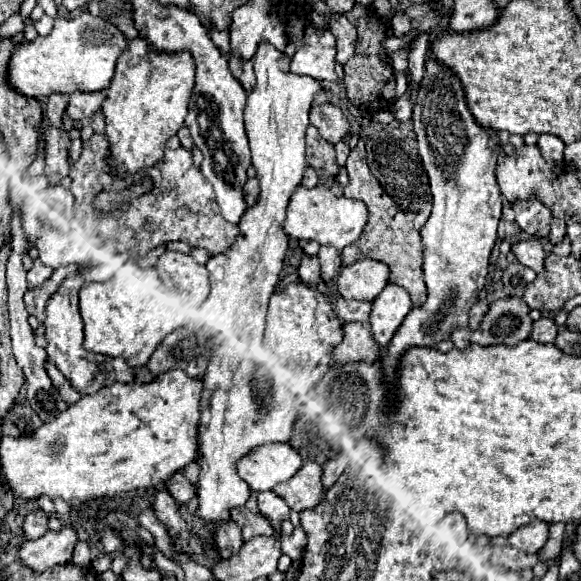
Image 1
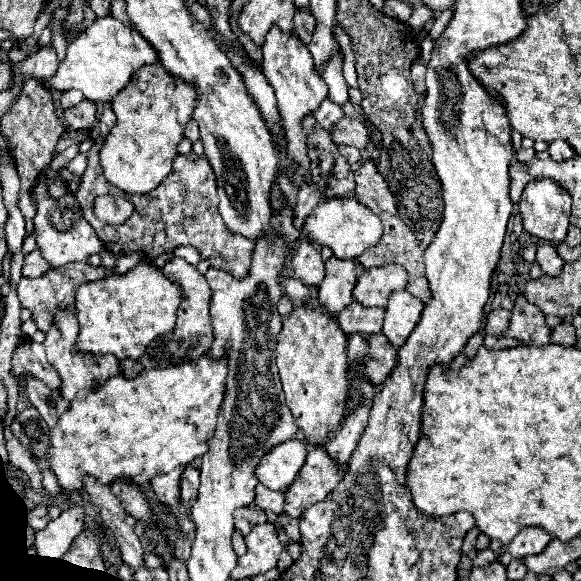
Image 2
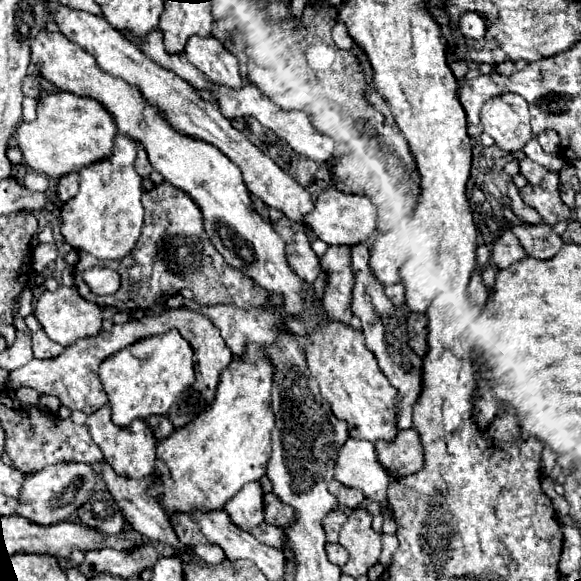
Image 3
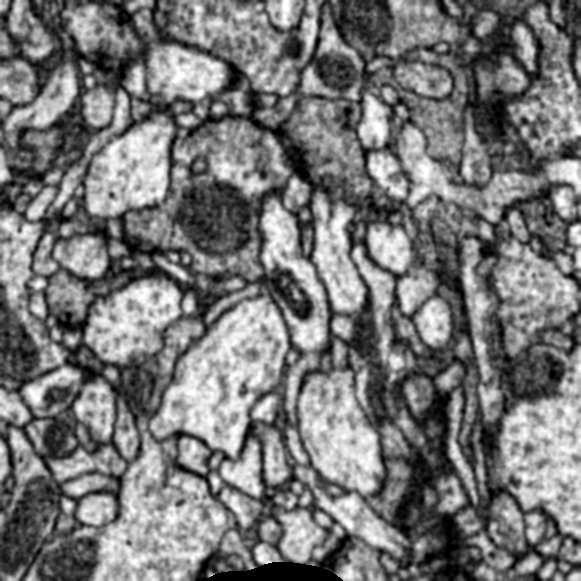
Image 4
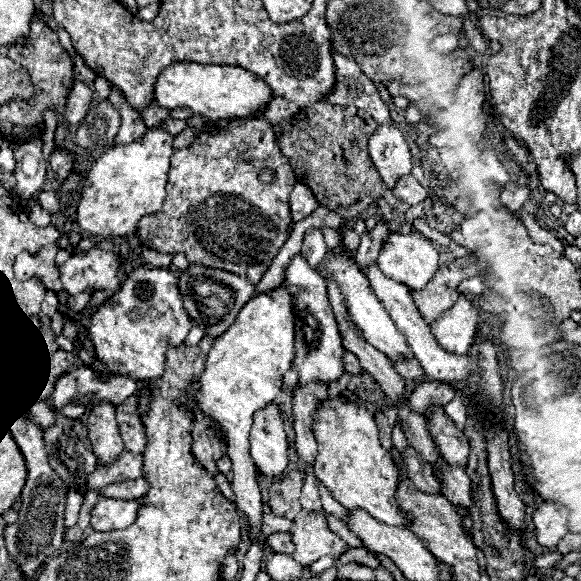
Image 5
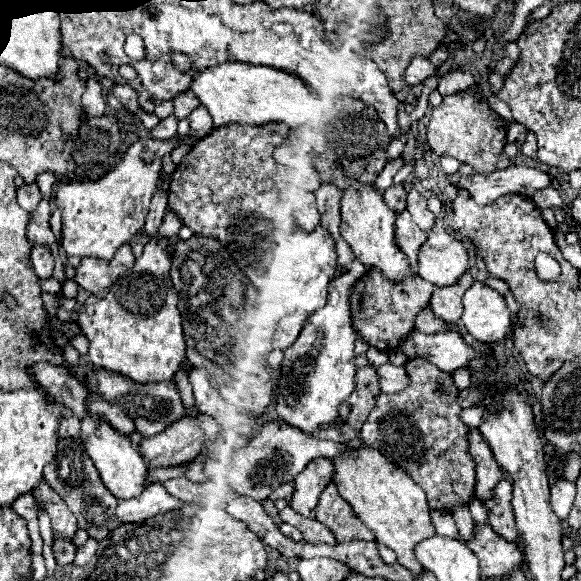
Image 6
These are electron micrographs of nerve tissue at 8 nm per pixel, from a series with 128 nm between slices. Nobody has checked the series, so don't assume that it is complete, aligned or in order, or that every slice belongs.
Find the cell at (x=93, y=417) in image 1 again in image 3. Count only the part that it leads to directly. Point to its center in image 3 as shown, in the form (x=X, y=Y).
(x=204, y=465)

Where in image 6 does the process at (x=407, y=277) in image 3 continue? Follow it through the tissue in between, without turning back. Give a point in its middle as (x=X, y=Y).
(x=486, y=315)

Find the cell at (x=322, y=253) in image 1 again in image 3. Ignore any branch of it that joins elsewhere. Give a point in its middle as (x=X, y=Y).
(x=338, y=299)

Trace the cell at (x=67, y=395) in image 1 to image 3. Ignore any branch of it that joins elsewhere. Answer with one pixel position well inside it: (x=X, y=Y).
(x=35, y=440)

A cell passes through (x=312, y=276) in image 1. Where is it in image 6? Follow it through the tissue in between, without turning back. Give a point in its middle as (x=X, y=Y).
(x=307, y=214)

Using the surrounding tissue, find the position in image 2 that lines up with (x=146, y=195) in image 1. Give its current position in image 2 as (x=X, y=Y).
(x=152, y=200)

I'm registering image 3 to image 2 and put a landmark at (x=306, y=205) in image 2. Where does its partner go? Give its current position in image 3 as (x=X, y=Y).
(x=282, y=209)

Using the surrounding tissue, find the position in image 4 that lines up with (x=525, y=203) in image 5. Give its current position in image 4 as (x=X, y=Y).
(x=528, y=210)

